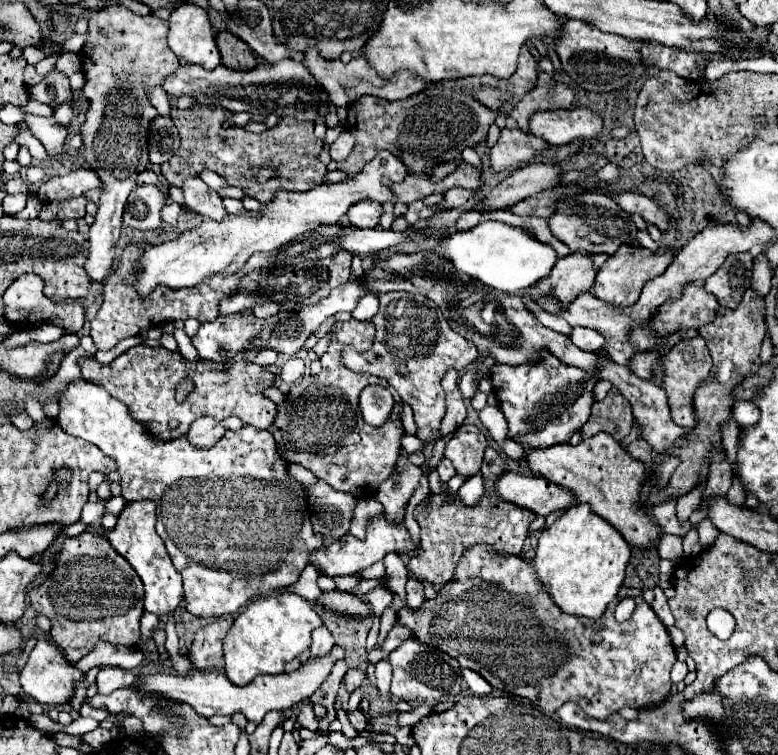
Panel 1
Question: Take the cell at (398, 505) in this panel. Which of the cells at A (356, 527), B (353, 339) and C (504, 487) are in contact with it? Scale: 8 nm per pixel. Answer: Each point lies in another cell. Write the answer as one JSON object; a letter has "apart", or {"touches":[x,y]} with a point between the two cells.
{"A":{"touches":[381,504]},"B":{"touches":[379,486]},"C":"apart"}

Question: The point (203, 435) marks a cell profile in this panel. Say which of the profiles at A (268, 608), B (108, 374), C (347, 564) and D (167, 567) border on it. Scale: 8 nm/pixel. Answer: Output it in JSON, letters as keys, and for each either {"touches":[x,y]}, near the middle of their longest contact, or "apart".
{"A":"apart","B":{"touches":[200,417]},"C":"apart","D":"apart"}

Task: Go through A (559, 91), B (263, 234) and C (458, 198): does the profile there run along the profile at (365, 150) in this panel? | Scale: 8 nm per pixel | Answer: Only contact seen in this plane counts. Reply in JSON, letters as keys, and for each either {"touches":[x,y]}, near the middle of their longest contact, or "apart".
{"A":{"touches":[528,91]},"B":{"touches":[375,156]},"C":{"touches":[460,187]}}

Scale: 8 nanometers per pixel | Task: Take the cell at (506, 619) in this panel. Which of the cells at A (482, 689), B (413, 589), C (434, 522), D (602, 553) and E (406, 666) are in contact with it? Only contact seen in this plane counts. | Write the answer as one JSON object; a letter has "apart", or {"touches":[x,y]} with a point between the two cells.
{"A":{"touches":[480,675]},"B":{"touches":[418,607]},"C":{"touches":[475,546]},"D":{"touches":[558,605]},"E":{"touches":[439,649]}}

